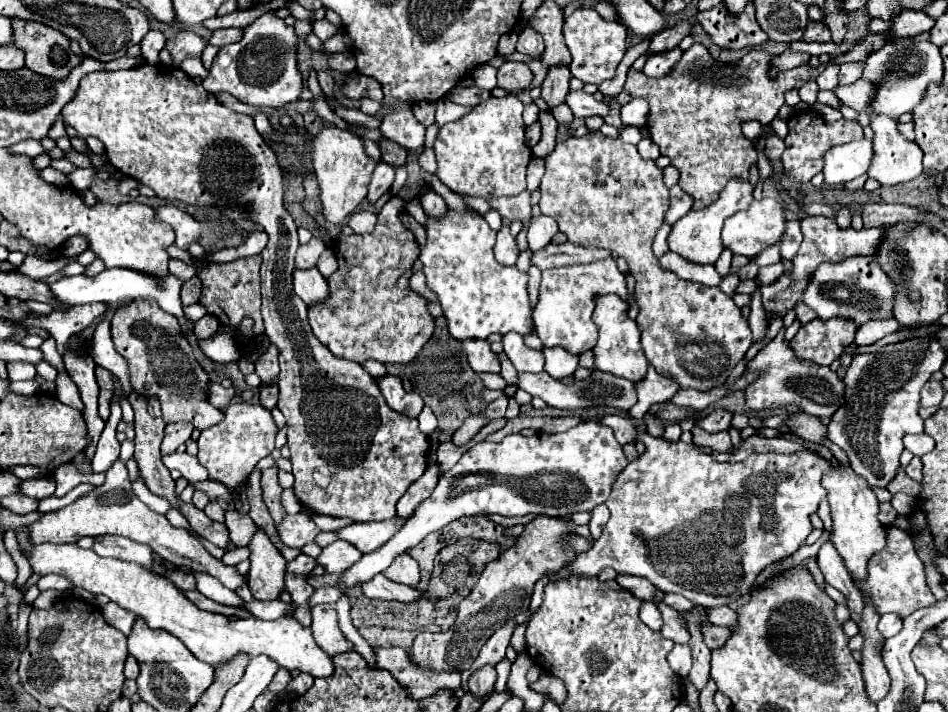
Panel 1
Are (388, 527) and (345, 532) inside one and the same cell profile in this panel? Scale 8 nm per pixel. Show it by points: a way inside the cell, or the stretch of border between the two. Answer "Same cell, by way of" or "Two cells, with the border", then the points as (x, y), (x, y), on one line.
Same cell, by way of (367, 533)

